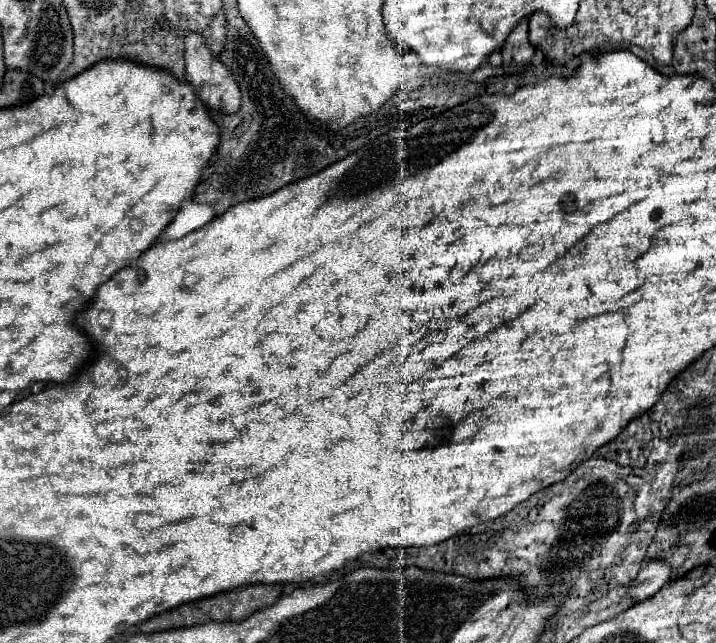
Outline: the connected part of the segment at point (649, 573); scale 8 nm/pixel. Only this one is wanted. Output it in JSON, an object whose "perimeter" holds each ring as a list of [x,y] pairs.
{"perimeter":[[[650,561],[650,565],[646,565],[646,569],[640,571],[636,581],[632,585],[628,585],[628,595],[632,595],[634,601],[644,601],[650,595],[654,595],[656,591],[660,591],[668,581],[670,581],[668,563]]]}

